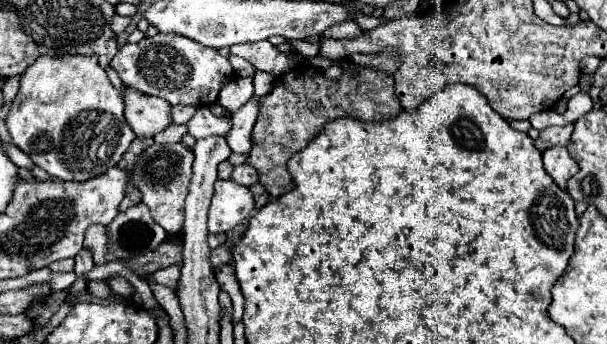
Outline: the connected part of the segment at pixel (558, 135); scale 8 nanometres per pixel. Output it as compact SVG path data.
M565 125L565 127L547 127L539 133L539 139L535 139L535 147L543 153L545 149L557 147L557 145L567 145L569 137L573 133L573 125Z

